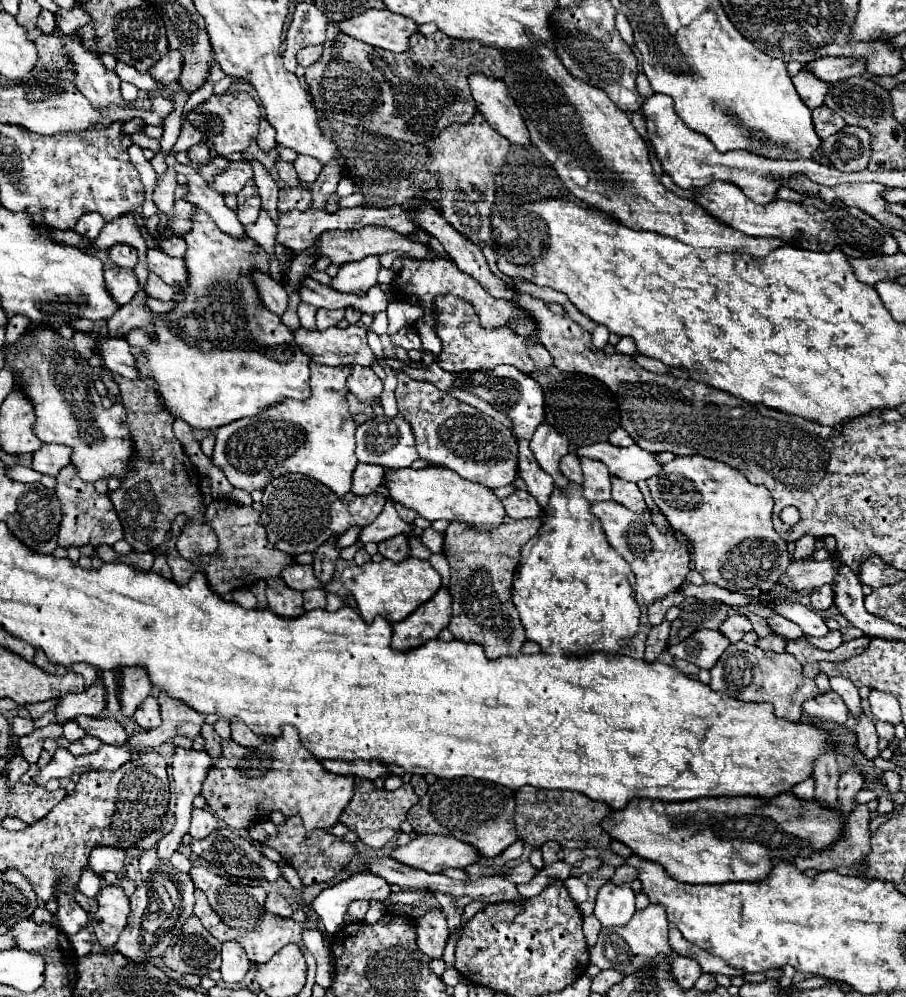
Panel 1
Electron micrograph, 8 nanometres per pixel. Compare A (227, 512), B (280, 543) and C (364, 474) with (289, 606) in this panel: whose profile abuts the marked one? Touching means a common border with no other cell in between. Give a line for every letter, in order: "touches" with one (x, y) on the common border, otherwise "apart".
A: touches (272, 576)
B: apart
C: apart

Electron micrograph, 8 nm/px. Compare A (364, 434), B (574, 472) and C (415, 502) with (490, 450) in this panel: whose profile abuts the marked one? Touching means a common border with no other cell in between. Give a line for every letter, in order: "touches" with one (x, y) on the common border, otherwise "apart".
A: touches (411, 432)
B: apart
C: touches (461, 476)

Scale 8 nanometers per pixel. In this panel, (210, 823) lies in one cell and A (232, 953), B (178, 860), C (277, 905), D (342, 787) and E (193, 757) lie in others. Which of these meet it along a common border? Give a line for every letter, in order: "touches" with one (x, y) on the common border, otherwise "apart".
A: apart
B: apart
C: apart
D: touches (212, 813)
E: touches (190, 820)

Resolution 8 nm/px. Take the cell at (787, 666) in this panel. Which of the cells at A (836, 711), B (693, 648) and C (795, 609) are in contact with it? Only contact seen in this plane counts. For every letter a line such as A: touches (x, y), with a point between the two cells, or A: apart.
A: touches (808, 700)
B: touches (720, 656)
C: apart

